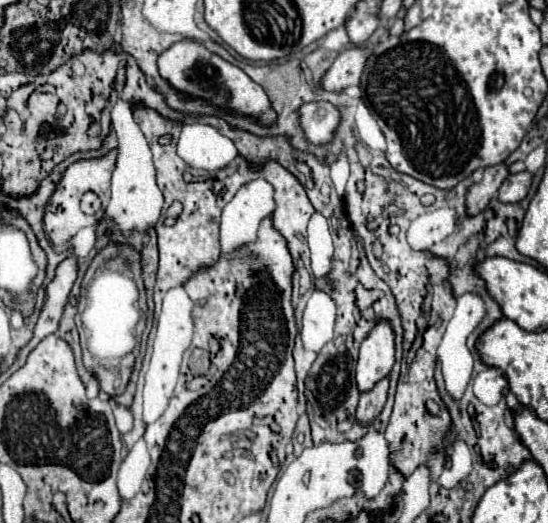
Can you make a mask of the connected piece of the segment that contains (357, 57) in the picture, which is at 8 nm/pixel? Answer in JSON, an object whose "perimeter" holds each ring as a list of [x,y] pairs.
{"perimeter":[[[351,47],[333,61],[329,71],[321,77],[321,89],[325,91],[343,91],[349,85],[359,85],[359,77],[363,73],[367,61],[367,51],[359,47]]]}

